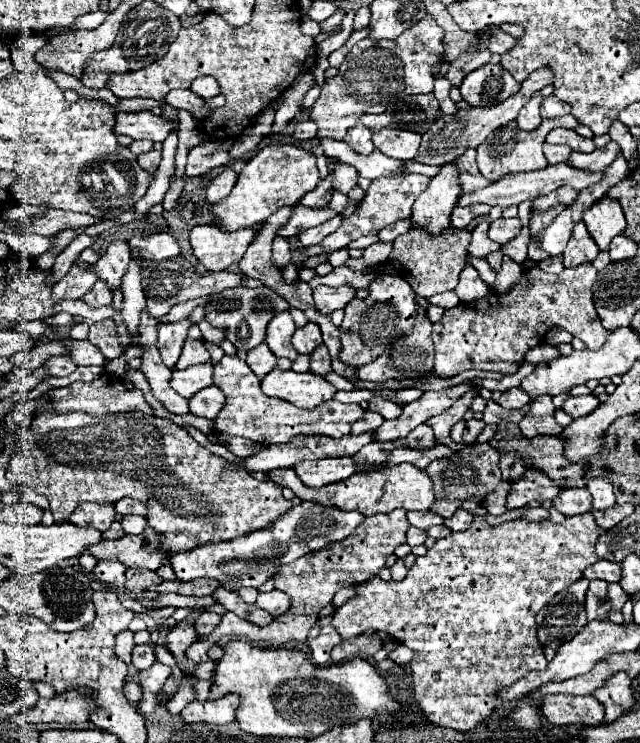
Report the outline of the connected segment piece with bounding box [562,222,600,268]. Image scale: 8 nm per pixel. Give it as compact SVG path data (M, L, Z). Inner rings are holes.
M578 222L574 226L572 238L570 238L570 242L568 242L568 246L562 254L564 256L564 266L572 268L572 266L578 266L582 262L592 262L598 252L600 252L600 248L592 240L590 232L586 230L586 224Z

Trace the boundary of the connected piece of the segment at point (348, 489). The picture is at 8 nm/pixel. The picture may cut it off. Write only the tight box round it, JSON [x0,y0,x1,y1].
[268,464,436,516]

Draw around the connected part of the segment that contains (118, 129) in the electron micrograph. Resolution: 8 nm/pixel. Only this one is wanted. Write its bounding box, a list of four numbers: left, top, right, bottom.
[114,112,174,142]

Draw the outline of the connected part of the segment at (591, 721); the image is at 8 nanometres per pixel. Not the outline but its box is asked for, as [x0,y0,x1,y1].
[542,696,604,726]

